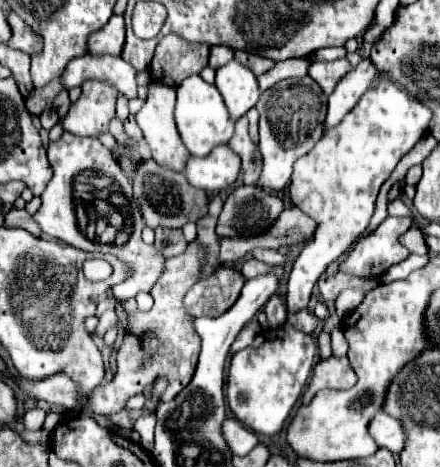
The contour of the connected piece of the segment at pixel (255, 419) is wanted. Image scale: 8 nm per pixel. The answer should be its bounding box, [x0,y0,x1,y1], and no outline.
[227,324,317,434]

